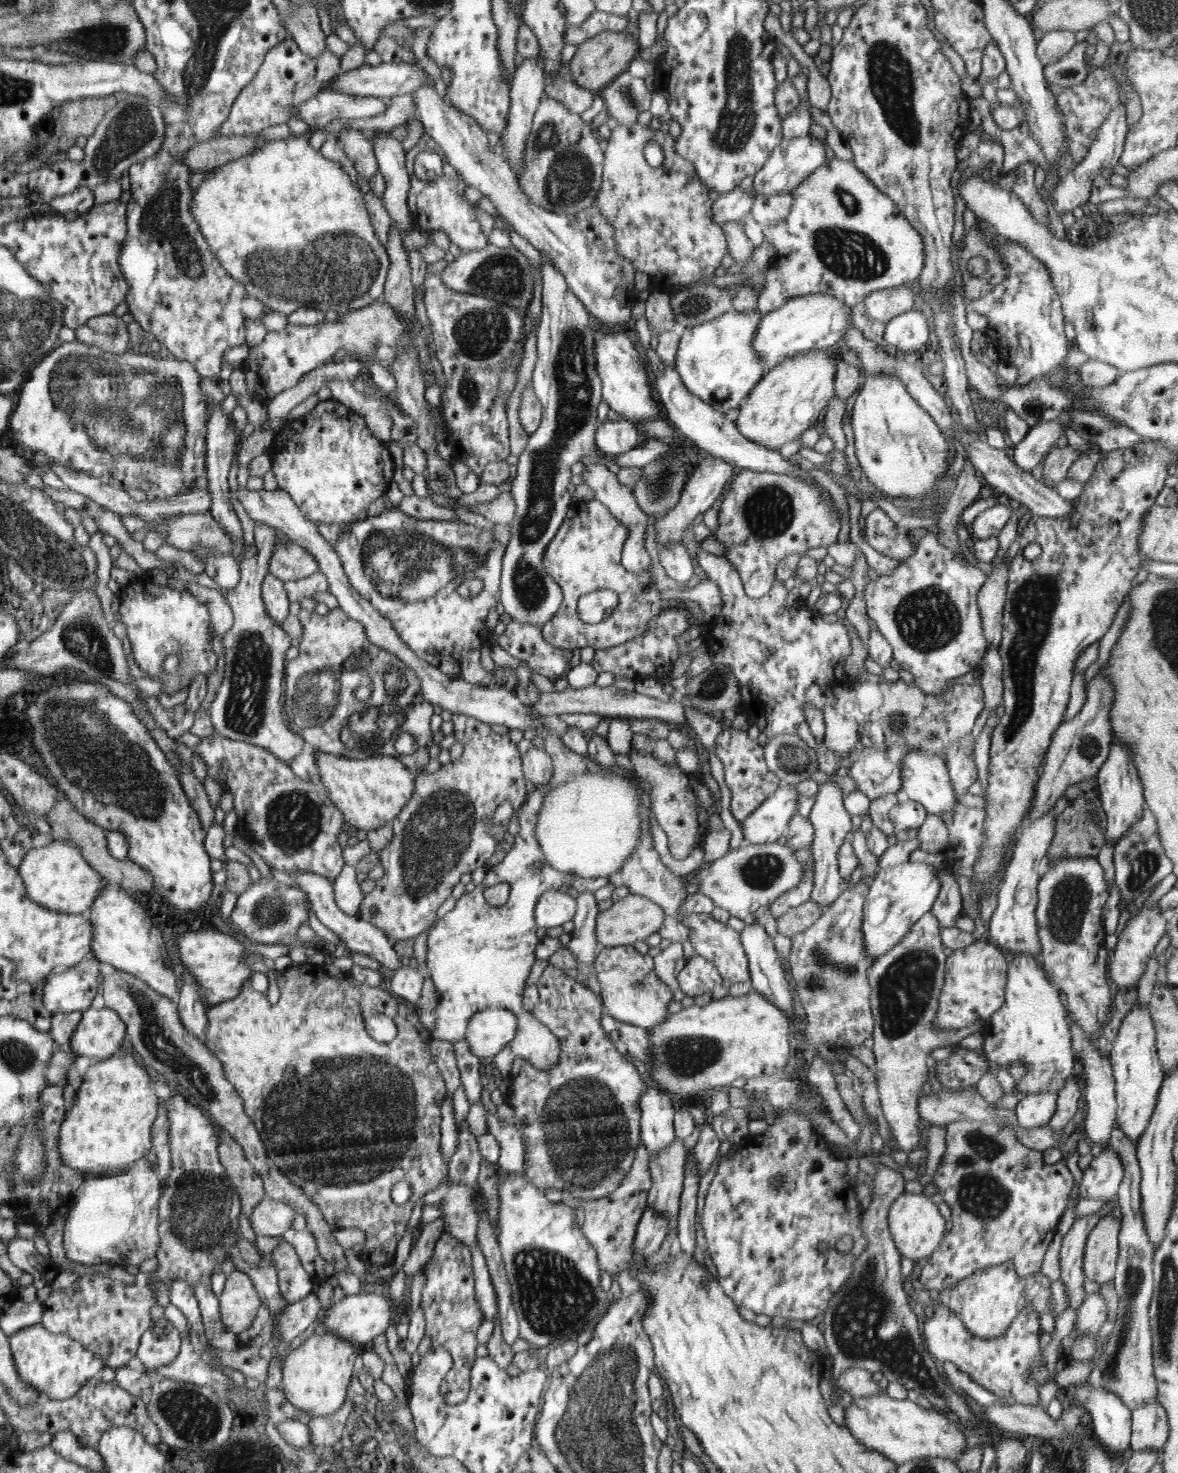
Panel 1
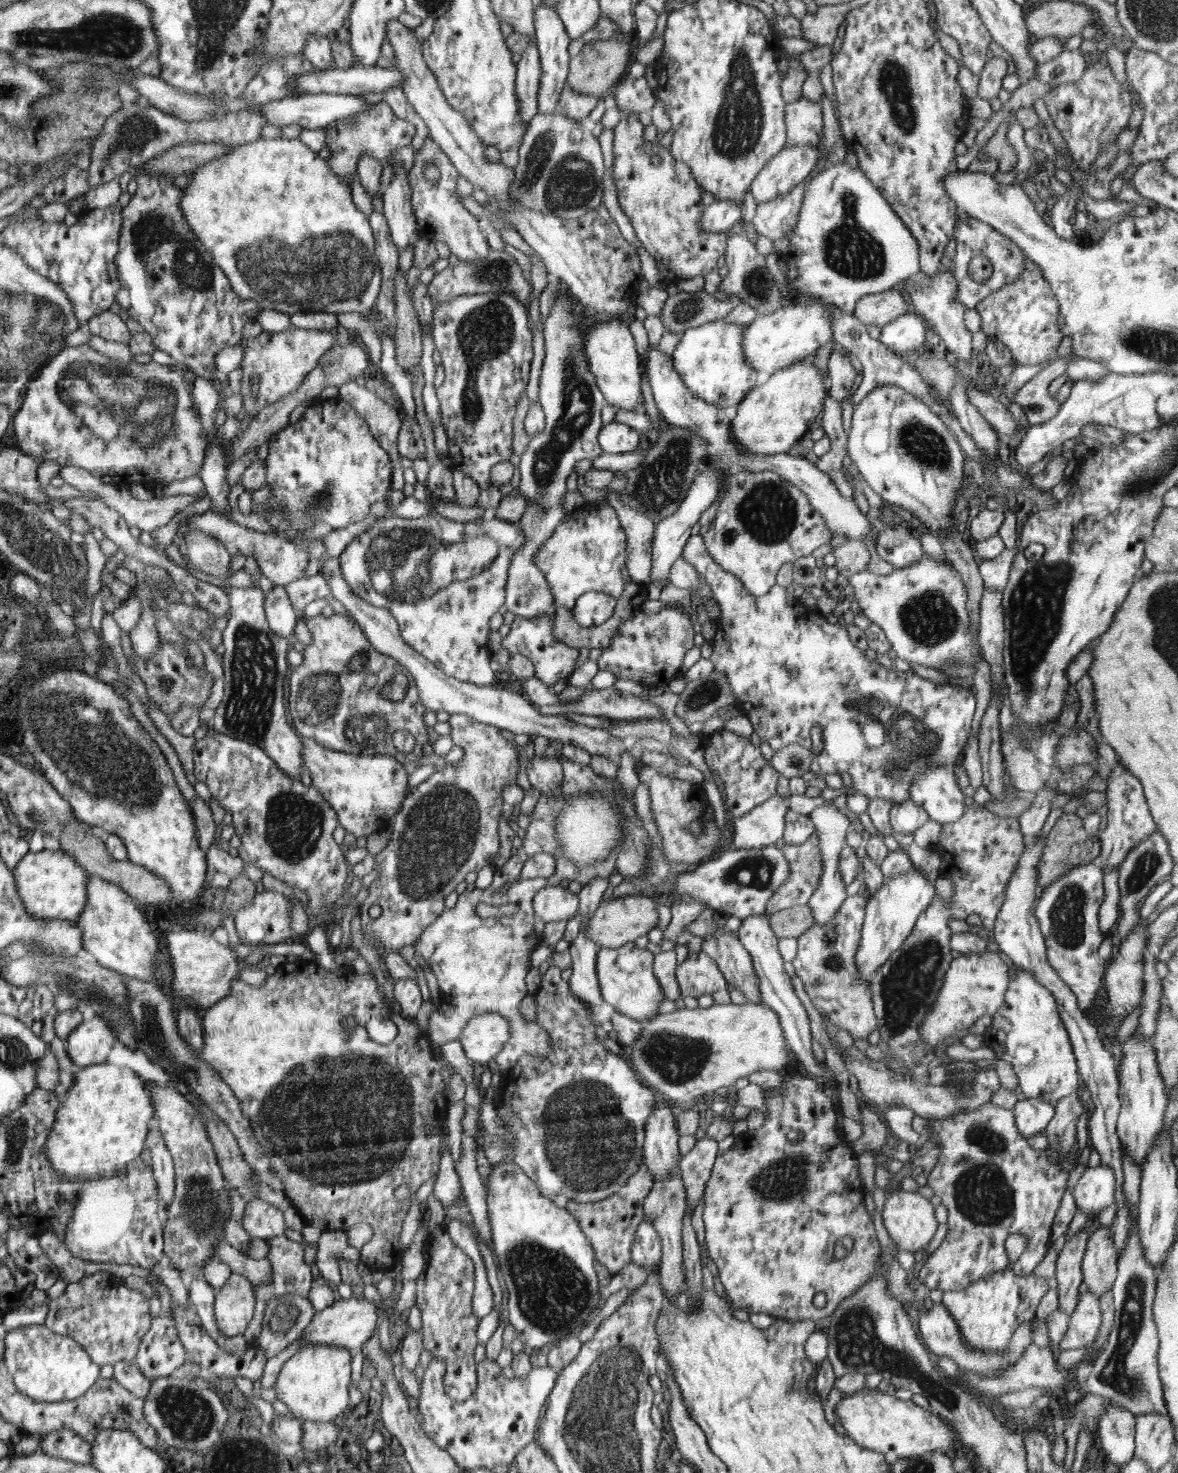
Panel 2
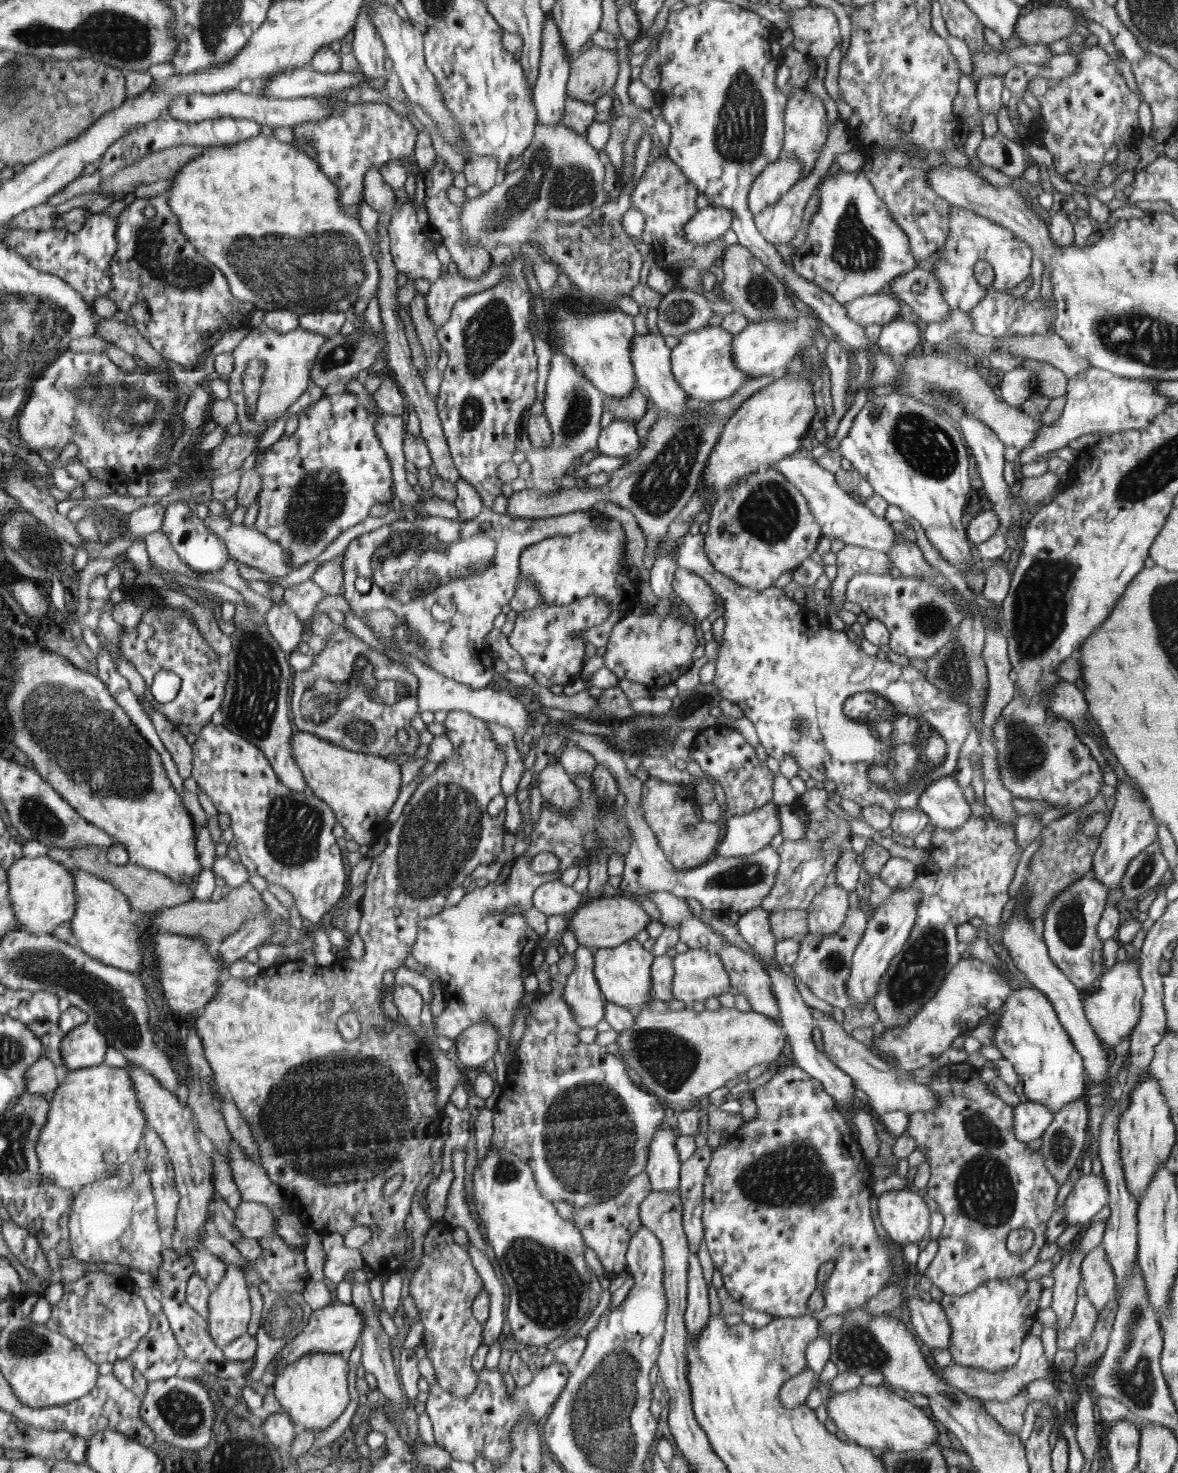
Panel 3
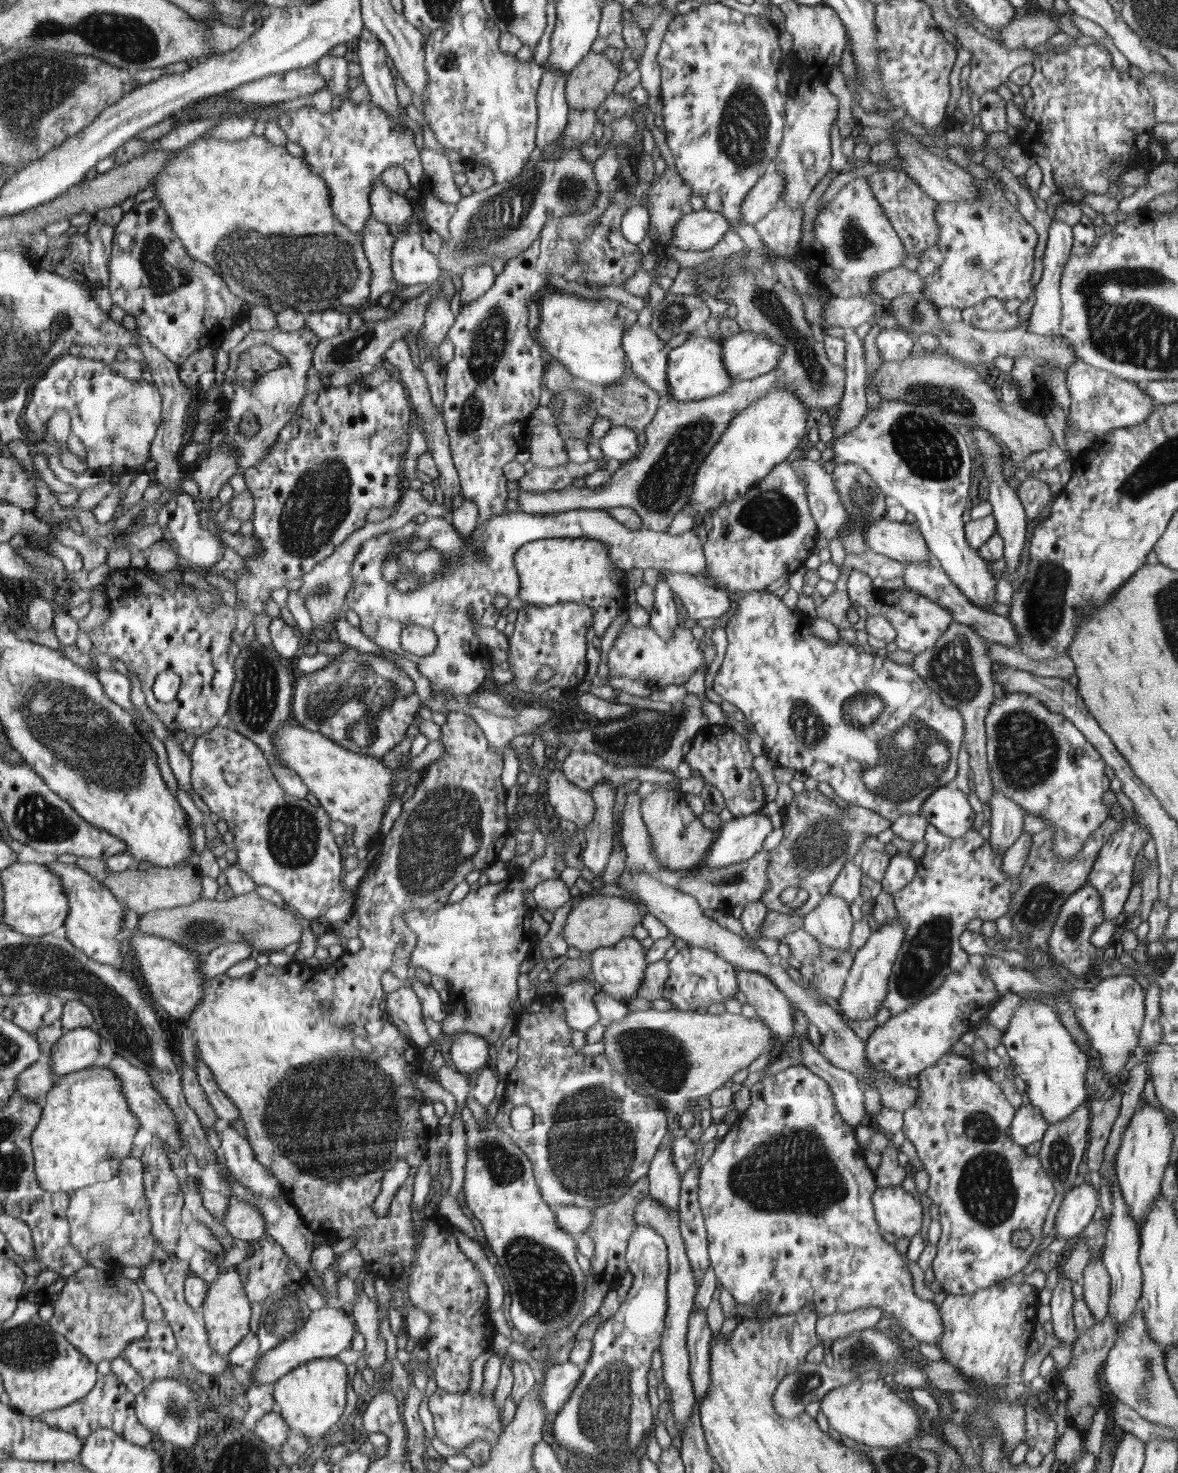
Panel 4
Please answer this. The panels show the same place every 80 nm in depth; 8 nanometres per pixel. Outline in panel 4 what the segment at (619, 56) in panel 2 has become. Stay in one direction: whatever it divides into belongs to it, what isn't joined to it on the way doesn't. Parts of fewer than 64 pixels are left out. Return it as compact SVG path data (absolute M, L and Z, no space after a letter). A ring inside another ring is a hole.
M591 50L568 76L565 97L569 108L595 111L614 90L618 78L618 66L606 58L606 53Z

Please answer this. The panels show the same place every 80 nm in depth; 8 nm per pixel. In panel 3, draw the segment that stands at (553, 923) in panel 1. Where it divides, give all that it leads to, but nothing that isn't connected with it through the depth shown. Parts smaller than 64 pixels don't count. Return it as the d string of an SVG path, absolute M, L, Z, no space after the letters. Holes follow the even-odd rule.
M560 881L541 884L540 887L534 891L534 908L543 912L547 917L556 916L556 914L563 914L570 916L584 903L584 893L578 893Z

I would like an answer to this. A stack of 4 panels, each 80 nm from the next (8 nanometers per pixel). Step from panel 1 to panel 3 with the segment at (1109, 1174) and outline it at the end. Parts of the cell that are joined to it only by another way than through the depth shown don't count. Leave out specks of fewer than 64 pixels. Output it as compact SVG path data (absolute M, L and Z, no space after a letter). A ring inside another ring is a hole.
M1081 1174L1064 1203L1069 1225L1089 1226L1090 1220L1108 1206L1108 1199L1109 1186L1105 1176Z

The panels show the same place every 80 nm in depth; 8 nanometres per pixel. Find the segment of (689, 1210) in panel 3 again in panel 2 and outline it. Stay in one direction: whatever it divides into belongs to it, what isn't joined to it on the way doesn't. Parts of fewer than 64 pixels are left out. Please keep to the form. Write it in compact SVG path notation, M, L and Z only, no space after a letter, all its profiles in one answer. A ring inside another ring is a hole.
M706 1136L696 1140L690 1152L681 1157L679 1167L684 1181L686 1204L691 1206L691 1217L718 1154L718 1141Z

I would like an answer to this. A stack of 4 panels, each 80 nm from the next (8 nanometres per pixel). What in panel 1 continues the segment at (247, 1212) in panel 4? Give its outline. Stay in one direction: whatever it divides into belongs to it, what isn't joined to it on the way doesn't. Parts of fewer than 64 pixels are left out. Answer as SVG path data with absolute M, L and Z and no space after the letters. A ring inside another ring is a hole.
M263 1198L253 1210L250 1226L257 1236L280 1236L292 1229L295 1209L284 1201Z

